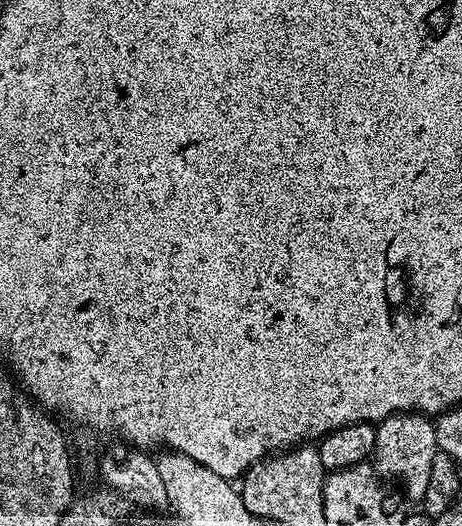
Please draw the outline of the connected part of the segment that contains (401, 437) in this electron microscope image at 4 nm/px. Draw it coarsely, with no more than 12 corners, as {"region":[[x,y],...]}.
{"region":[[422,413],[375,425],[373,468],[422,502],[438,452]]}

